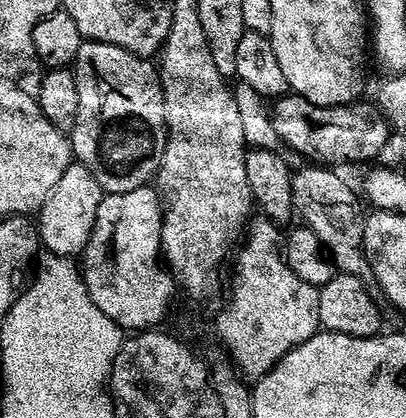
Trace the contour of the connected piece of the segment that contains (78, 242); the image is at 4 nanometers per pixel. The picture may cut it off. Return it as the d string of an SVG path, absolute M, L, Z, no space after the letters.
M70 162L67 170L63 170L63 178L55 182L43 206L36 213L40 247L45 252L54 252L56 256L80 257L91 238L91 230L95 226L95 210L99 210L102 195L99 182L95 182L95 174L91 174L87 166Z

